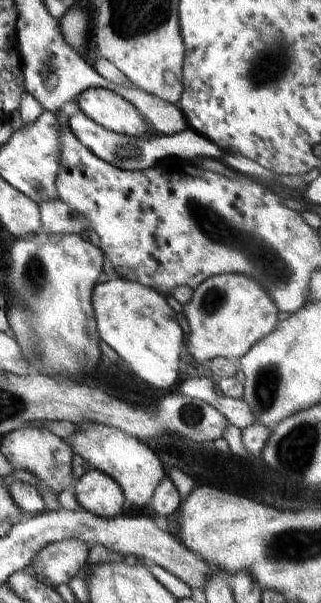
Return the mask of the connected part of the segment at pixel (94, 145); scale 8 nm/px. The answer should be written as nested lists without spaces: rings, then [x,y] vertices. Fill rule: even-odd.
[[[81,110],[67,117],[70,131],[84,144],[95,156],[101,160],[128,171],[142,171],[155,166],[163,158],[174,159],[180,166],[185,166],[189,160],[195,158],[212,158],[220,161],[225,153],[208,138],[189,127],[186,131],[173,136],[150,136],[147,138],[135,138],[121,133],[116,133],[87,118]]]

